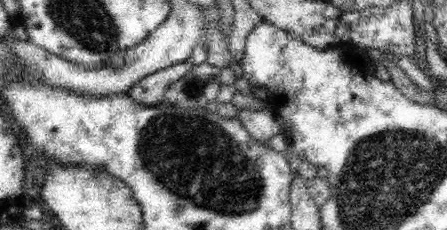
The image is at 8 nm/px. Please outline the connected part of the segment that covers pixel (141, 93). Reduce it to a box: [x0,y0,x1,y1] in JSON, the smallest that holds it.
[126,58,193,105]

